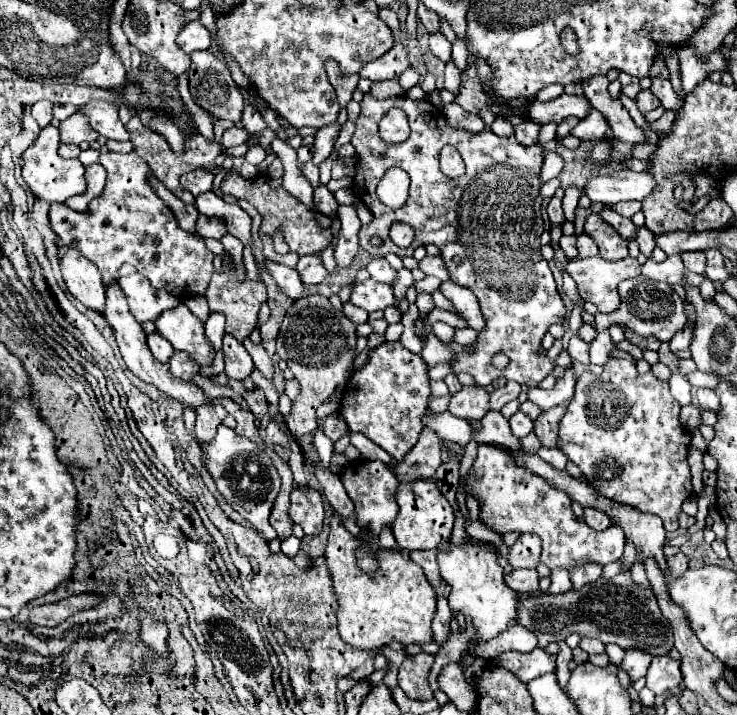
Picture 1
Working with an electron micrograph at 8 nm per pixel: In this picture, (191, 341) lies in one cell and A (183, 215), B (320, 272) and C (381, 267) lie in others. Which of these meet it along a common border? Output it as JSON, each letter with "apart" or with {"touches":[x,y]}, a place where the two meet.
{"A":"apart","B":"apart","C":"apart"}

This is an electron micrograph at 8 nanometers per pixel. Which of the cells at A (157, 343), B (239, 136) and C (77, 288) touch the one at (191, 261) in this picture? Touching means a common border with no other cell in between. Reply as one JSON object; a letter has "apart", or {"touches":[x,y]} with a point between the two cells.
{"A":"apart","B":"apart","C":{"touches":[90,260]}}

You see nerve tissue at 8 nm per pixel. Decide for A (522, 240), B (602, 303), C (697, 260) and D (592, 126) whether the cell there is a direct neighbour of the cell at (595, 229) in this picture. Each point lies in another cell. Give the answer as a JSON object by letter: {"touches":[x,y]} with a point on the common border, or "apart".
{"A":"apart","B":{"touches":[611,260]},"C":"apart","D":"apart"}

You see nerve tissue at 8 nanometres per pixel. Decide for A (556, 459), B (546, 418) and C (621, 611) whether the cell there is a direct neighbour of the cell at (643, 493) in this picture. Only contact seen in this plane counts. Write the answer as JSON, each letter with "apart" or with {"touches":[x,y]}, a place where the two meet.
{"A":{"touches":[563,452]},"B":{"touches":[558,425]},"C":"apart"}

